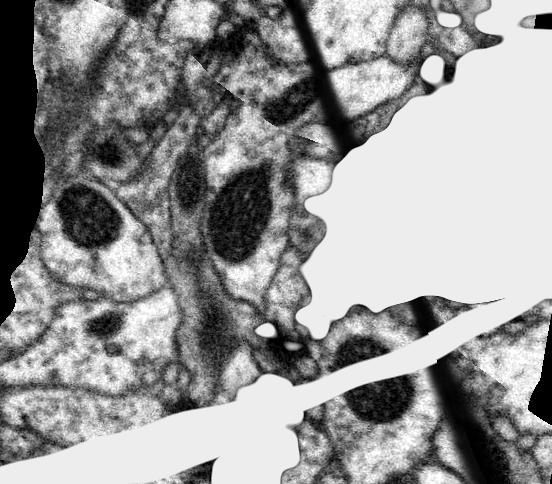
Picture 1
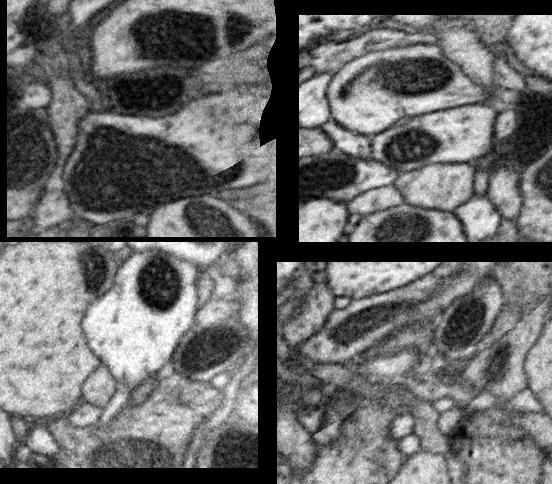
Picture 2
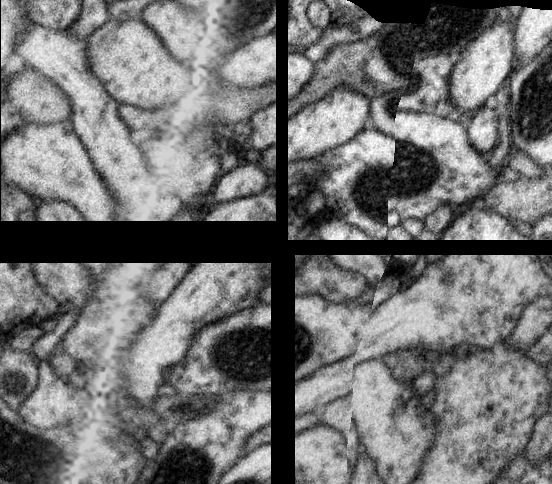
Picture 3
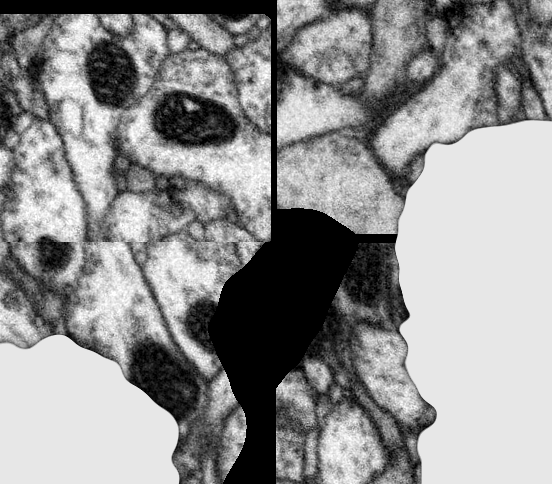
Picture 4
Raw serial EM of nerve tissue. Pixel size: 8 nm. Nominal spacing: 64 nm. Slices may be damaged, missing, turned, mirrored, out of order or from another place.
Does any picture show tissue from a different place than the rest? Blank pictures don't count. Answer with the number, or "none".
2

